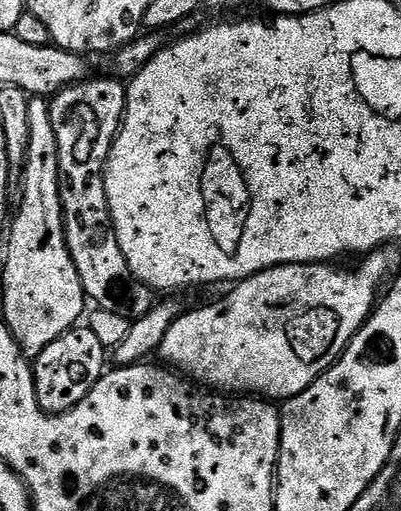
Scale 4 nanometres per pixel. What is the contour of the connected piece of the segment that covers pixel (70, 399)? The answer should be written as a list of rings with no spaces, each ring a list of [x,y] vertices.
[[[82,328],[69,329],[64,335],[60,335],[60,339],[56,339],[56,343],[48,343],[48,347],[44,347],[44,351],[38,357],[33,358],[36,399],[45,413],[63,413],[80,405],[88,395],[88,391],[92,391],[92,387],[100,380],[102,374],[107,372],[108,349],[102,346],[101,339],[92,330]]]

